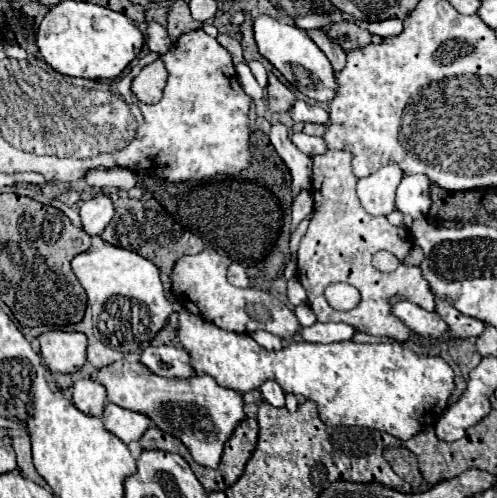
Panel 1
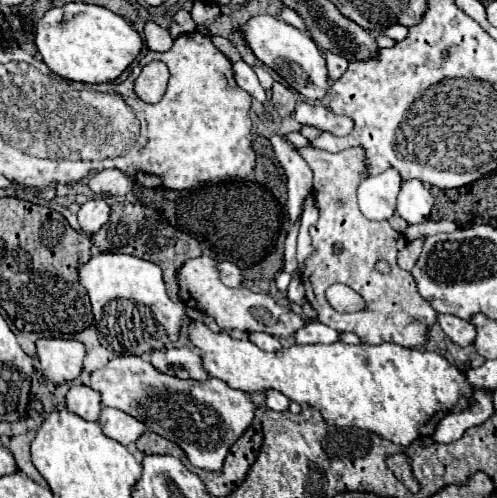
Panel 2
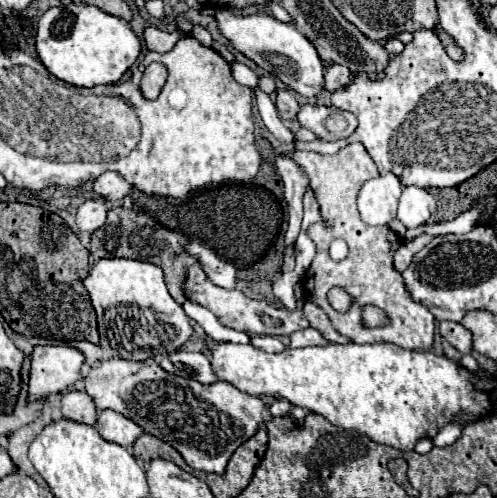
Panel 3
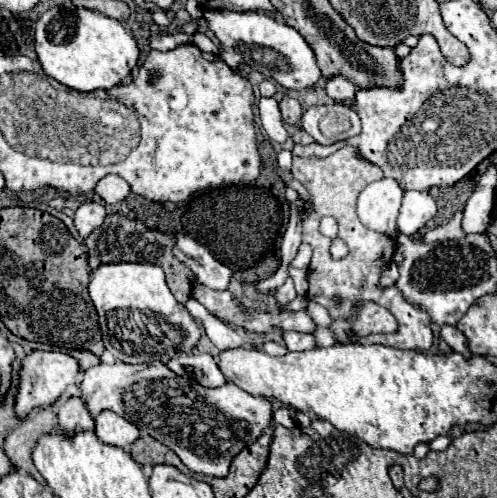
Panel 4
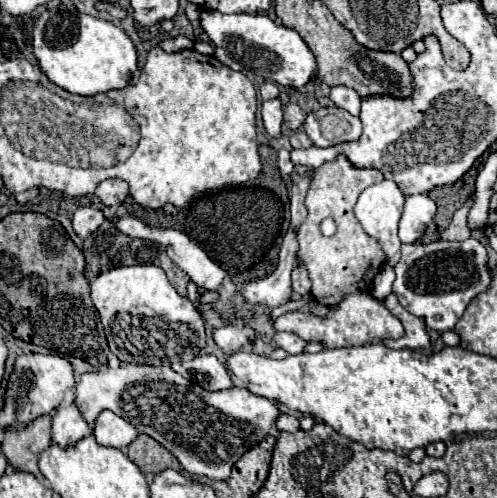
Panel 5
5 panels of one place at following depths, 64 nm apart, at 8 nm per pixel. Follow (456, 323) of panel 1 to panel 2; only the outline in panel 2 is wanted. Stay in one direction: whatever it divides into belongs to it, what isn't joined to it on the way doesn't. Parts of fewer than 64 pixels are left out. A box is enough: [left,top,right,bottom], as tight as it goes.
[438,316,476,346]

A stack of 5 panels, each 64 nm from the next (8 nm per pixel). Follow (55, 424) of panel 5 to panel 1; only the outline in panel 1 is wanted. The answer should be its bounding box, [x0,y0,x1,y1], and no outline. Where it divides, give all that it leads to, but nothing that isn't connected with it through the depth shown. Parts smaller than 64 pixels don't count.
[72,378,106,416]

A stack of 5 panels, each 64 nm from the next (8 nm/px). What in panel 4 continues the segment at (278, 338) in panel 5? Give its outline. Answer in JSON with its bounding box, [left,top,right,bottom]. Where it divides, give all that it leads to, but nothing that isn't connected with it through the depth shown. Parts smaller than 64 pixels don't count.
[282,332,314,352]

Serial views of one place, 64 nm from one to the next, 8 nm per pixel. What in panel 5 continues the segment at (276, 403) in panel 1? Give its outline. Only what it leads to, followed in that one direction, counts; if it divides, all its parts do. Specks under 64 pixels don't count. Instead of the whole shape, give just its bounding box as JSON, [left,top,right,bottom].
[276,414,300,432]

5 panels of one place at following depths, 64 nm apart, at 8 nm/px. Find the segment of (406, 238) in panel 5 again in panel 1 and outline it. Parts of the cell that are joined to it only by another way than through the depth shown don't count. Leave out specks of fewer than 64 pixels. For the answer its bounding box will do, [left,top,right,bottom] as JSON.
[396,174,430,220]

